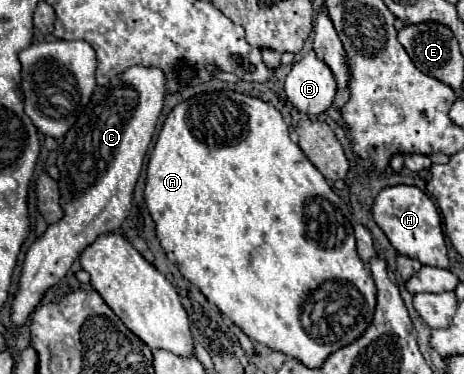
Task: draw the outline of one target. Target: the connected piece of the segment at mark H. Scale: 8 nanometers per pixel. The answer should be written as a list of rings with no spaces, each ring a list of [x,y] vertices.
[[[394,185],[394,187],[382,189],[374,199],[372,215],[374,215],[374,221],[378,223],[378,227],[386,233],[386,237],[390,239],[390,243],[394,245],[394,249],[400,255],[418,259],[422,265],[448,267],[438,209],[430,201],[430,197],[426,193],[422,193],[418,187]]]

